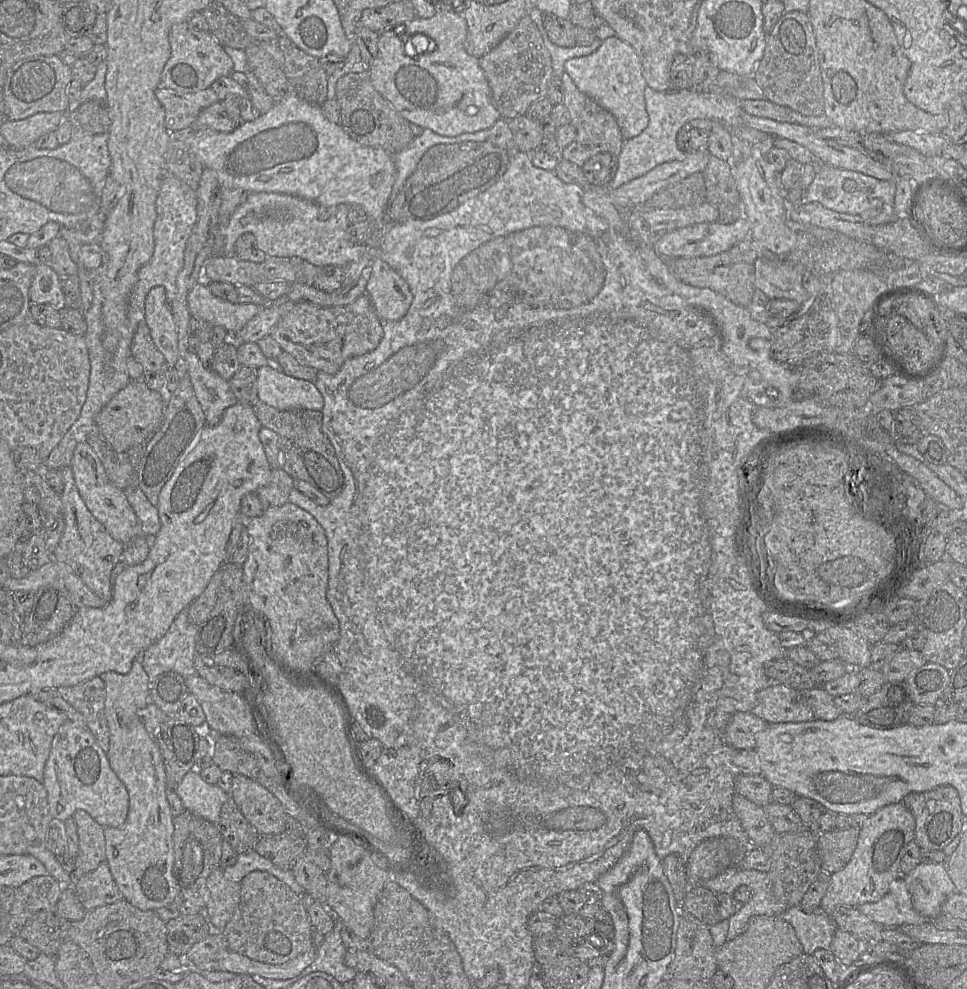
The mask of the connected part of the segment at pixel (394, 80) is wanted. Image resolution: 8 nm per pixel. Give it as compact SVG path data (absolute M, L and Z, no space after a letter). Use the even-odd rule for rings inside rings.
M445 2L436 3L436 12L431 18L415 18L411 22L407 23L400 30L386 30L380 33L378 40L378 52L376 58L368 66L368 73L374 88L392 105L392 107L408 122L416 124L423 129L430 129L435 133L442 136L457 136L463 133L473 133L481 130L491 129L492 126L501 118L501 115L495 107L492 97L489 83L486 75L479 65L479 58L469 55L465 49L465 42L467 37L467 22L463 13L457 11L457 7L453 9L452 5L448 5ZM405 44L418 45L418 54L406 54Z

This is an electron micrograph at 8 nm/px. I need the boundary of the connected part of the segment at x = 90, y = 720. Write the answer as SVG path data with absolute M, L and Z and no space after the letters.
M100 676L70 687L57 689L60 696L82 714L87 728L105 752L109 749L109 729L105 717L105 684Z

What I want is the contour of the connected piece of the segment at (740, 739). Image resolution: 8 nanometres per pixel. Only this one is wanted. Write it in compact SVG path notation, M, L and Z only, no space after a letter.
M737 712L724 731L725 742L735 750L752 750L756 746L756 734L768 723L751 712Z

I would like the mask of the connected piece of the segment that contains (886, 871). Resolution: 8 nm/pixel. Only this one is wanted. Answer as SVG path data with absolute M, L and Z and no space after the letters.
M903 803L886 805L870 815L865 825L859 829L857 845L850 860L841 870L831 875L819 910L830 916L840 906L857 907L867 902L879 901L888 892L890 883L900 877L900 861L912 840L915 840L915 819Z

